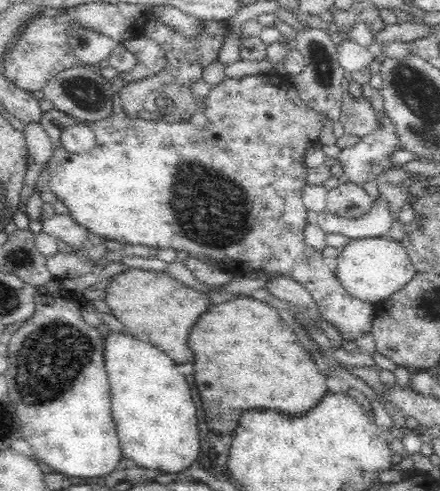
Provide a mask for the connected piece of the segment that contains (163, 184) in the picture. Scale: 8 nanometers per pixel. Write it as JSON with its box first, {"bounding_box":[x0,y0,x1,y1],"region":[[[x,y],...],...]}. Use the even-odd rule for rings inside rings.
{"bounding_box":[39,35,375,340],"region":[[[145,35],[137,36],[136,39],[127,39],[121,43],[127,51],[129,51],[137,65],[129,72],[128,76],[120,76],[118,79],[111,81],[112,85],[112,112],[105,118],[92,122],[82,122],[68,116],[65,112],[56,110],[55,108],[45,111],[39,123],[45,128],[45,132],[51,138],[53,144],[53,156],[48,162],[47,171],[49,171],[49,180],[47,187],[51,188],[51,192],[60,199],[69,210],[69,215],[79,225],[85,227],[89,232],[95,235],[102,236],[107,239],[119,241],[122,245],[129,243],[129,245],[147,245],[155,249],[175,249],[176,251],[188,251],[191,257],[199,259],[204,257],[212,261],[214,265],[222,267],[229,272],[236,275],[245,275],[251,272],[262,270],[262,275],[266,277],[276,278],[279,276],[287,276],[293,278],[297,283],[300,283],[311,294],[312,299],[318,306],[320,317],[325,321],[335,325],[337,329],[341,330],[343,338],[346,340],[356,340],[357,337],[363,333],[369,333],[372,328],[373,320],[375,319],[375,305],[369,304],[356,297],[353,297],[341,285],[334,272],[330,272],[325,264],[324,256],[319,251],[315,251],[309,247],[304,240],[305,225],[307,225],[307,208],[302,200],[302,191],[305,187],[305,165],[304,158],[309,147],[316,147],[319,145],[319,133],[325,125],[328,117],[324,113],[317,112],[307,104],[303,103],[297,89],[292,86],[289,76],[281,77],[274,73],[259,73],[256,75],[245,75],[241,79],[224,78],[223,81],[213,85],[212,89],[205,98],[201,98],[196,103],[198,109],[187,120],[182,122],[172,122],[171,120],[153,116],[151,119],[132,118],[128,116],[121,107],[119,93],[126,85],[135,80],[145,80],[158,71],[163,70],[167,60],[165,60],[165,52],[155,44],[155,41],[149,39]],[[73,124],[86,124],[95,133],[96,141],[94,146],[85,155],[74,155],[68,153],[61,145],[59,137],[61,132],[68,126]]]}

